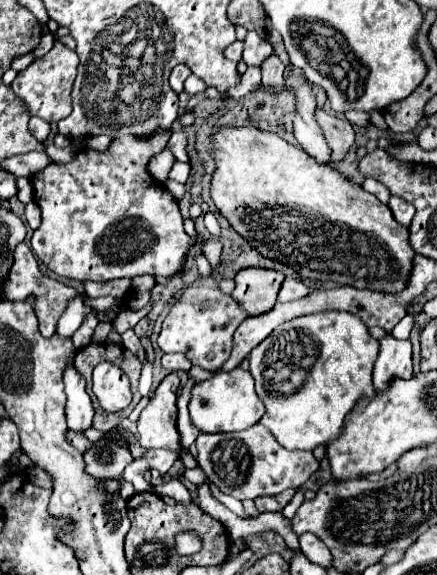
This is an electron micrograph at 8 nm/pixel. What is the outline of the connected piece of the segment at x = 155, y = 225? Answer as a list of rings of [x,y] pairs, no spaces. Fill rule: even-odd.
[[[172,129],[162,133],[156,131],[150,137],[122,135],[112,139],[106,151],[82,149],[72,161],[50,163],[32,175],[34,195],[40,193],[40,187],[52,187],[48,197],[64,197],[64,201],[56,201],[56,205],[38,205],[42,209],[42,225],[38,233],[32,235],[32,251],[50,271],[76,281],[110,281],[136,275],[154,275],[162,279],[178,273],[188,249],[188,235],[180,221],[178,203],[172,193],[146,171],[148,161],[166,149],[170,133]],[[56,179],[72,179],[72,189],[60,189]]]

